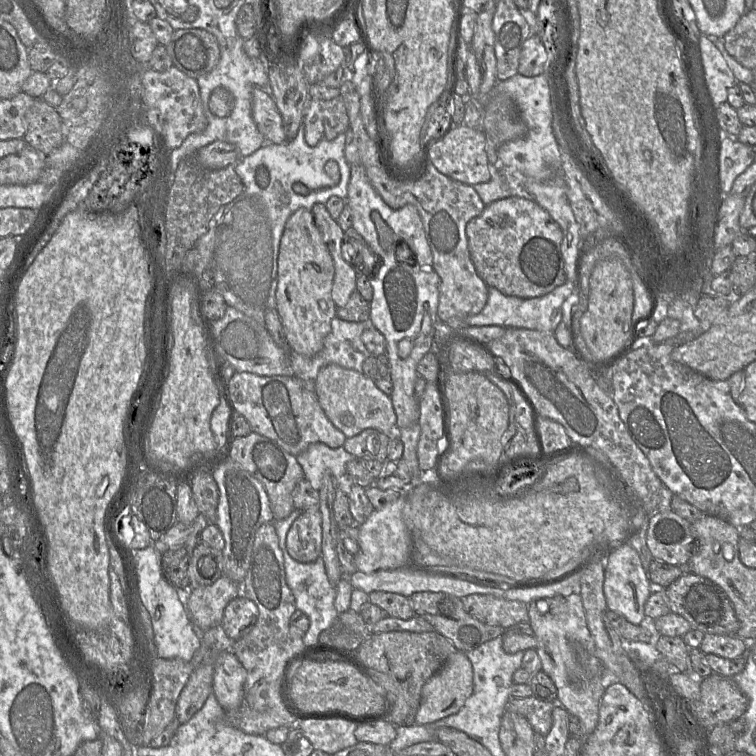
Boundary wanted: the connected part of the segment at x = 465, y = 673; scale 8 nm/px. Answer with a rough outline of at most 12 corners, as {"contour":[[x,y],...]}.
{"contour":[[451,654],[423,686],[415,723],[456,714],[472,695],[472,663]]}

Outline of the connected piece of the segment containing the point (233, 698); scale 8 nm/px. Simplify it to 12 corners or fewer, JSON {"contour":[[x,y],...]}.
{"contour":[[231,651],[214,662],[213,693],[225,710],[243,700],[246,670]]}

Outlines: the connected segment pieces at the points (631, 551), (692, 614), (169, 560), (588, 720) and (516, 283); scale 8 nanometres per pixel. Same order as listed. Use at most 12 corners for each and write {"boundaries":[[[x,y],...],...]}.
{"boundaries":[[[631,544],[606,557],[607,610],[634,625],[651,580]],[[686,571],[664,593],[704,634],[735,636],[726,593]],[[193,549],[161,552],[162,573],[175,588],[189,585]],[[580,594],[528,604],[556,704],[577,716],[584,740],[599,720],[604,669],[588,679],[573,644],[594,654]],[[531,199],[466,225],[477,274],[535,298],[566,282],[561,228]]]}

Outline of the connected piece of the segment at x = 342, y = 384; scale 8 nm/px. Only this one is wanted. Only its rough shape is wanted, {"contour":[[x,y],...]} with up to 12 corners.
{"contour":[[328,364],[315,393],[347,438],[396,430],[390,396],[362,372]]}

